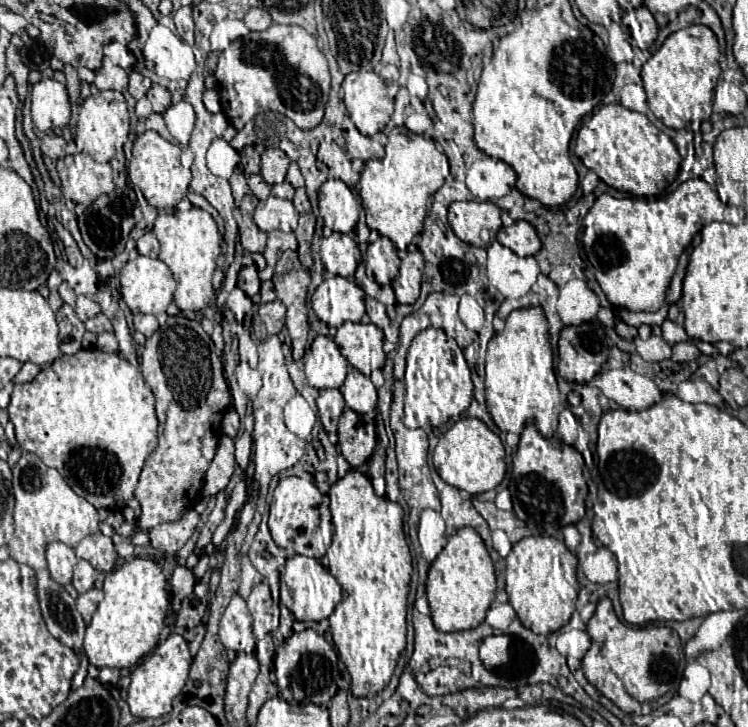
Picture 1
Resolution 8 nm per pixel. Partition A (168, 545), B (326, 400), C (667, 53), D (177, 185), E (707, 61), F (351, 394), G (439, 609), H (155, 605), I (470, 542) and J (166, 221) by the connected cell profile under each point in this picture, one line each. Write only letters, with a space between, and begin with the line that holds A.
A
B
C E
D
F
G I
H
J

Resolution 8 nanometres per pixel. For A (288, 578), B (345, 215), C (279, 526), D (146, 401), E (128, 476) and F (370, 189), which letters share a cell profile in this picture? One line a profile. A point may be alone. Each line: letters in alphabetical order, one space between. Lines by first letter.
A
B
C
D E
F

